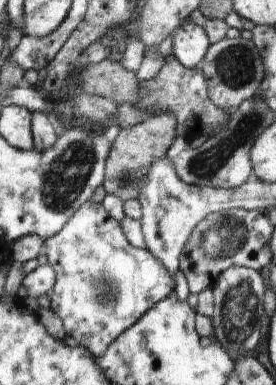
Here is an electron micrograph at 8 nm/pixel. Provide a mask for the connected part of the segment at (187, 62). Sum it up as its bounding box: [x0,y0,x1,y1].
[173,20,211,68]

